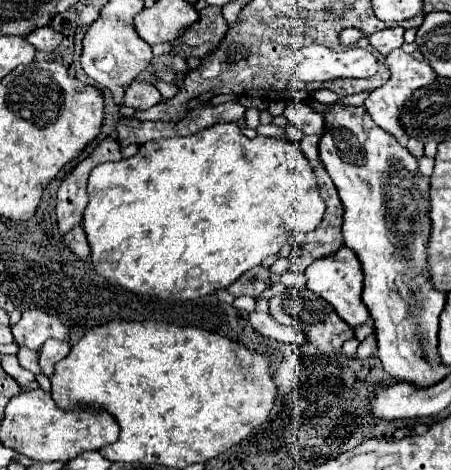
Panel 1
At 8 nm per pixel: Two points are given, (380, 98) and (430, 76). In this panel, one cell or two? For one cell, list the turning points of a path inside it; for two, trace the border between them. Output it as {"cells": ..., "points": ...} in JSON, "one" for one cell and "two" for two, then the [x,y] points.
{"cells":"one","points":[[379,96],[388,92],[404,86],[420,81]]}

